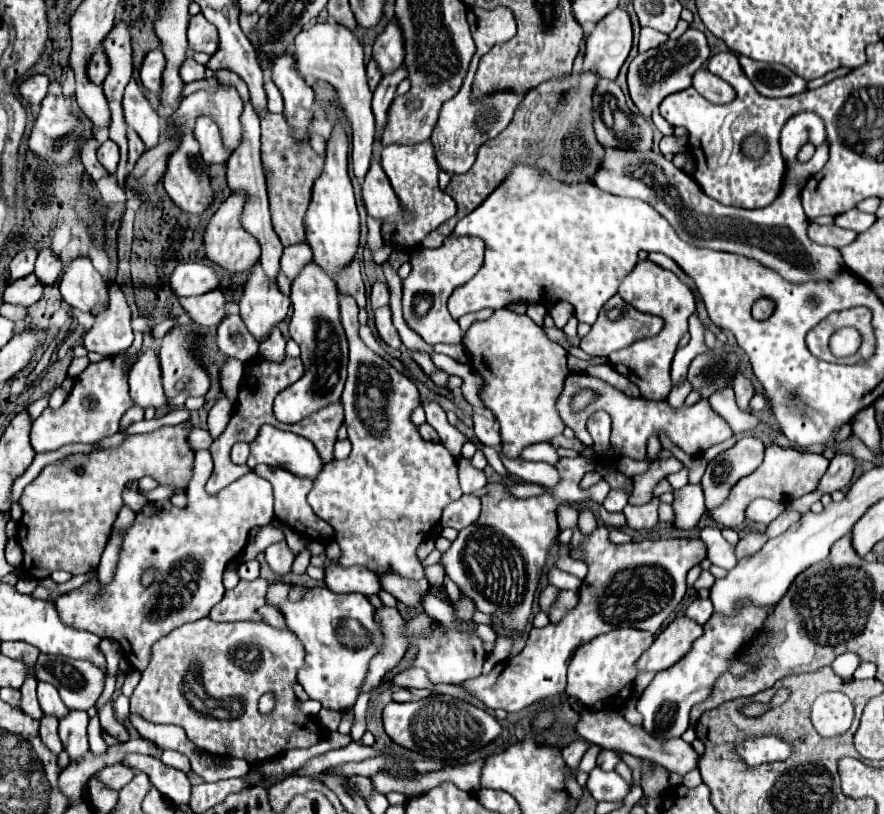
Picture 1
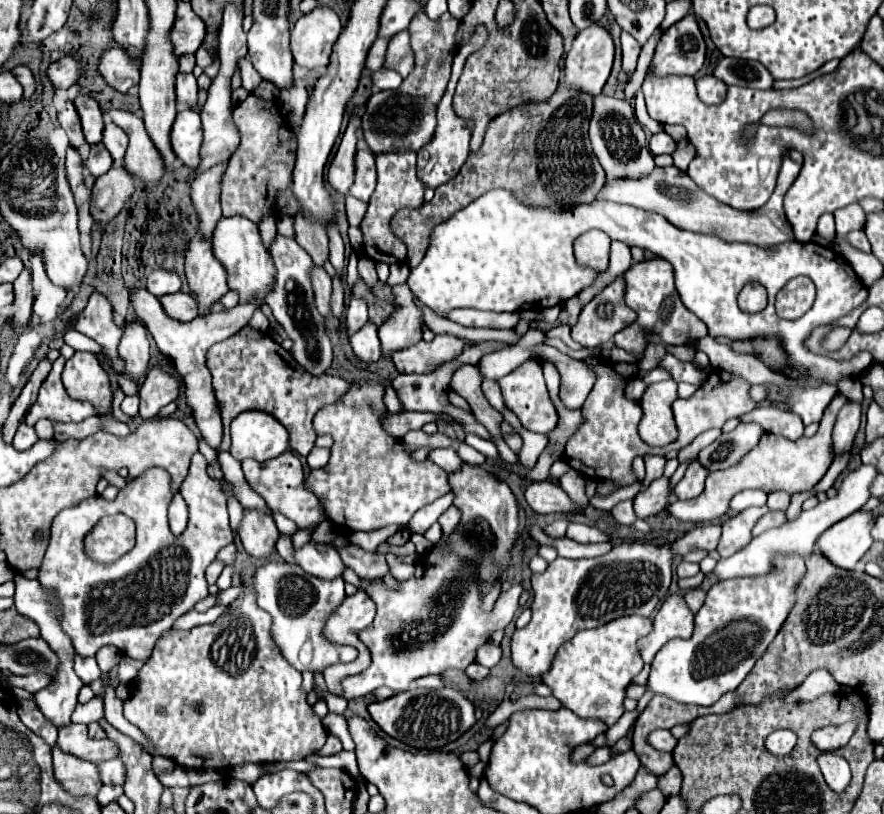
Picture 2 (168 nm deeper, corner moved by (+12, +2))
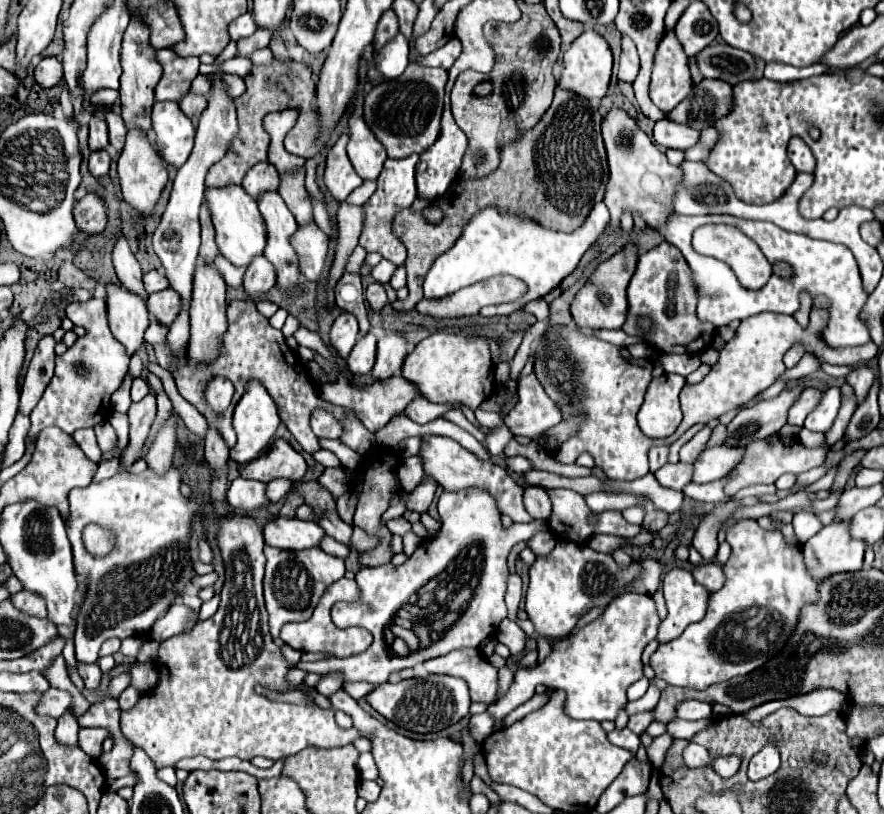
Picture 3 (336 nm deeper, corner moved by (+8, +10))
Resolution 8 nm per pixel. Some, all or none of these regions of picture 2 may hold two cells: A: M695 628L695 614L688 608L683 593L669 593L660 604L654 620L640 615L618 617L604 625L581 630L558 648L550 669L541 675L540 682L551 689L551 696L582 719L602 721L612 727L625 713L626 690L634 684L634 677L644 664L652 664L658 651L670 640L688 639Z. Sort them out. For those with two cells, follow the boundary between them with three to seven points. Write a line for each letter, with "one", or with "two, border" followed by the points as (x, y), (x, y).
A: two, border (653, 620), (652, 629), (636, 642), (638, 651), (645, 663)

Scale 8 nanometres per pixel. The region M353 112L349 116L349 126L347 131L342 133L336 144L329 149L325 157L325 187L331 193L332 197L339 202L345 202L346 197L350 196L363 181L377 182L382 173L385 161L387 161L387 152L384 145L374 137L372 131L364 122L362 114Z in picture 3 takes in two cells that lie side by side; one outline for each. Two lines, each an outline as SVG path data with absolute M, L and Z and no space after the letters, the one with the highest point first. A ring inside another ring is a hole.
M353 112L349 116L349 126L346 131L350 137L347 146L348 157L356 174L363 181L377 182L387 161L387 152L364 122L362 114L358 114L358 117L356 114Z
M348 132L342 133L339 138L325 157L326 170L323 181L335 200L345 202L346 197L362 185L363 180L356 174L348 157L347 146L350 139Z

